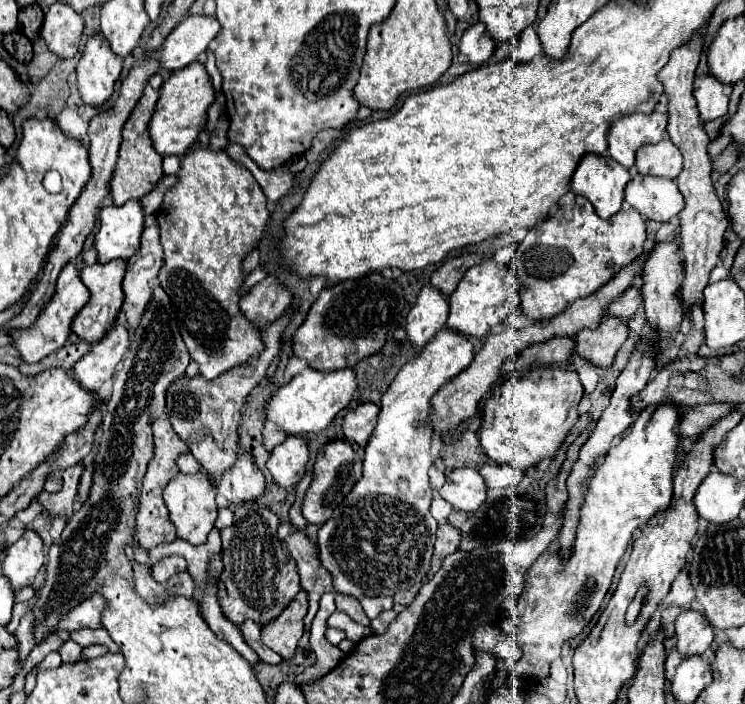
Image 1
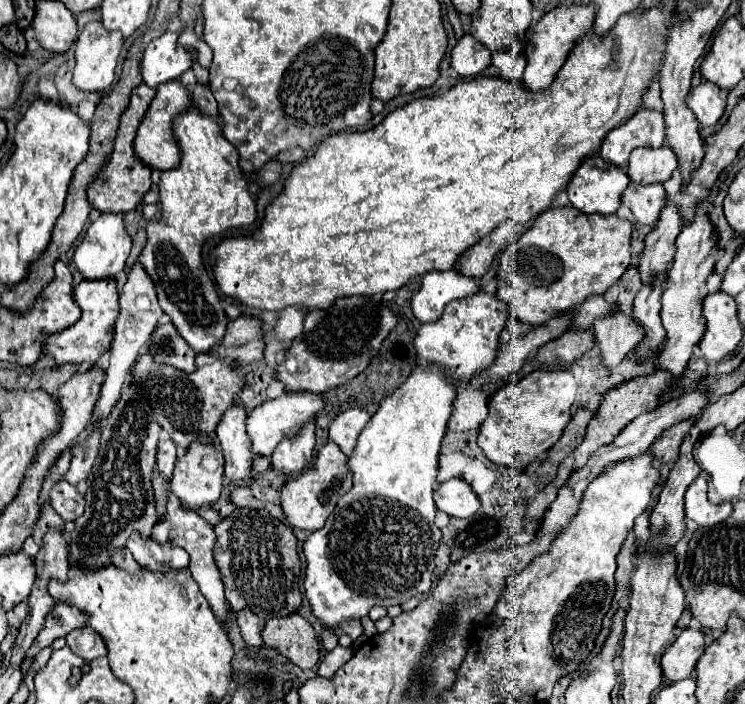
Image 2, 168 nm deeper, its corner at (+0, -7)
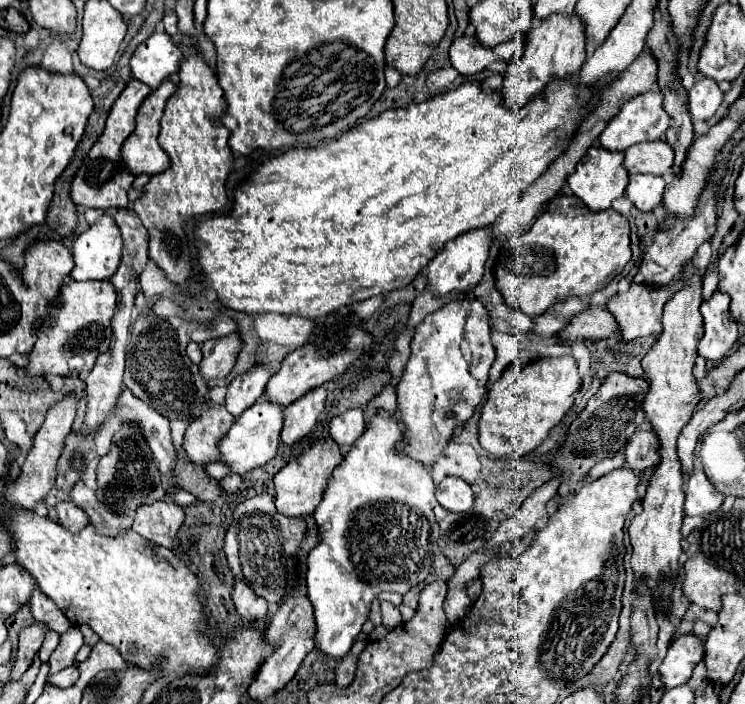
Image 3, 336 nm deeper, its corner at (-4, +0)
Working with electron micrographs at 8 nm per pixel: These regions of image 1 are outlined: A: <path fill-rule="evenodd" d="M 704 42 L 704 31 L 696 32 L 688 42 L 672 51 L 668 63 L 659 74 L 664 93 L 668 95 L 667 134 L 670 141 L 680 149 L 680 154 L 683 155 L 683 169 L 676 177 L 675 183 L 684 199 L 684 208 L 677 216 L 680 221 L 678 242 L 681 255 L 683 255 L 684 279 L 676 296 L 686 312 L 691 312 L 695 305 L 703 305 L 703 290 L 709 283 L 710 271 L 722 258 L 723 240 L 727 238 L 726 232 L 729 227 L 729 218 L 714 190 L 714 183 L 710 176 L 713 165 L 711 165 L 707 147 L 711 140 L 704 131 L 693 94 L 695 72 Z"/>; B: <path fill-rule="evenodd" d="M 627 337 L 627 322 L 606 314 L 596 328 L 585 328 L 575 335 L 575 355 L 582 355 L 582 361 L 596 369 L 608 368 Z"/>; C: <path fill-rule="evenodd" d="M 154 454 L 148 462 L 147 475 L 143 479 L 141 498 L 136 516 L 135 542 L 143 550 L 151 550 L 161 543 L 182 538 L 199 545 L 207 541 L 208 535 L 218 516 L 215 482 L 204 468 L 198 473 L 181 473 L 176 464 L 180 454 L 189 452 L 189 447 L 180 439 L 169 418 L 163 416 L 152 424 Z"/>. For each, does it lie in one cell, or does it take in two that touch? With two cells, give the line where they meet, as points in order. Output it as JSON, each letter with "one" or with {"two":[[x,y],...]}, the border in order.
{"A":"one","B":"one","C":{"two":[[179,472],[165,485],[162,492],[164,505],[167,508],[168,517],[177,537]]}}

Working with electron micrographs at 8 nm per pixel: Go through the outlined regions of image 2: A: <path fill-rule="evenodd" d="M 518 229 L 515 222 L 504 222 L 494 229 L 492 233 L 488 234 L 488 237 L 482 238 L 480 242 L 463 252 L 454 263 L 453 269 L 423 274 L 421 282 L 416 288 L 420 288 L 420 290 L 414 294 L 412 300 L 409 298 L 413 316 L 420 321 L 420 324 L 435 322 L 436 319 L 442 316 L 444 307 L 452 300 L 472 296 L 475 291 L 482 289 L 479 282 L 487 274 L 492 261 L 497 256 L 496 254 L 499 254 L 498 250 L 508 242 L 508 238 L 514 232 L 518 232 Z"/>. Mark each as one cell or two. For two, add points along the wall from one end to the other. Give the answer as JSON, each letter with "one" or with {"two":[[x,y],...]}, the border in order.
{"A":{"two":[[453,270],[466,276],[478,282]]}}

